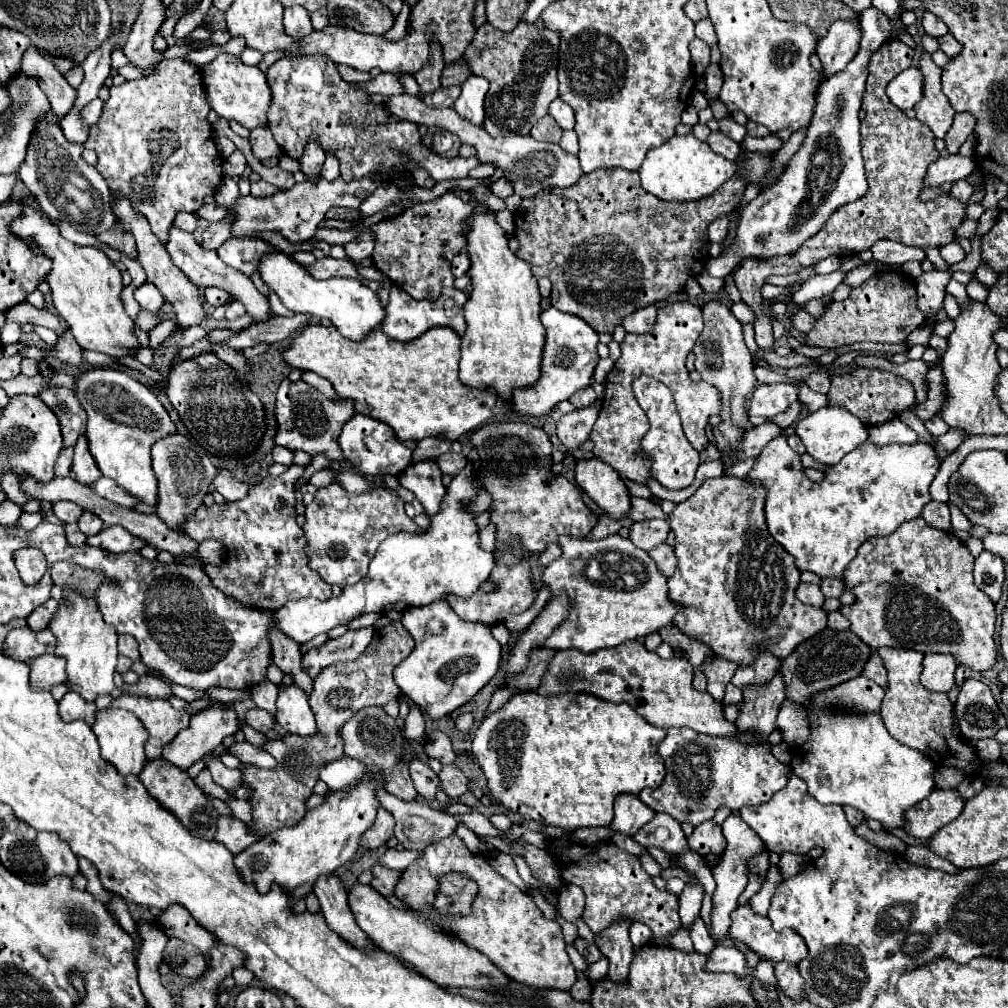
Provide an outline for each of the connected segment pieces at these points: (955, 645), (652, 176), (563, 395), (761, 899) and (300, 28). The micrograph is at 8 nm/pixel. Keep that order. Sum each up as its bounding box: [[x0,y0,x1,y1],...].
[[841,517,997,673],[639,135,737,201],[507,307,599,417],[749,879,777,915],[283,5,313,41]]

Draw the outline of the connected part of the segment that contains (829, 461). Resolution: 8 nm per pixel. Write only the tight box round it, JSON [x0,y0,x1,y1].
[795,407,867,465]

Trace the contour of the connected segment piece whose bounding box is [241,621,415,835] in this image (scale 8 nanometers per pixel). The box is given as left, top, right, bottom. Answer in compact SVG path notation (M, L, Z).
M399 621L389 623L383 629L377 629L373 641L363 651L363 655L349 663L335 663L325 667L321 675L315 679L313 691L309 695L309 705L317 717L317 733L313 735L287 735L279 741L269 741L263 749L269 751L277 759L277 769L263 771L251 765L241 765L243 783L253 789L253 817L255 823L249 827L253 831L271 833L275 829L295 825L305 815L305 799L311 795L315 783L319 781L319 767L327 761L341 759L343 739L341 727L363 707L385 705L399 697L399 687L393 681L391 671L409 657L415 643L409 633L403 629Z

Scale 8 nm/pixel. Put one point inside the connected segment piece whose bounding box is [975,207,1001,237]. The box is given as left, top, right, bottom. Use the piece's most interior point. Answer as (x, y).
(987, 219)

